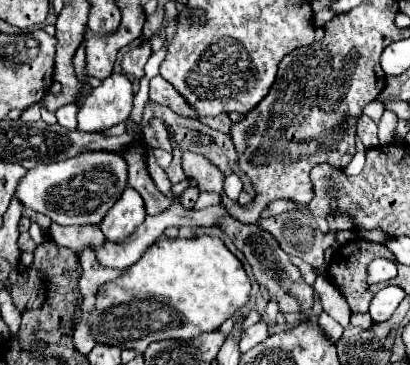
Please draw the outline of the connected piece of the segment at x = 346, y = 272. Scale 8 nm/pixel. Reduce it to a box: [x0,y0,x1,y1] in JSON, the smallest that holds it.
[326,239,394,313]

